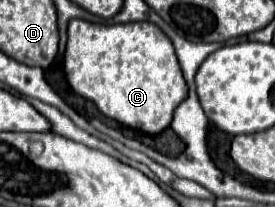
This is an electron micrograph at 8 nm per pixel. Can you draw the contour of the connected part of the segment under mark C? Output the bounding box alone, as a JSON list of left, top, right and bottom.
[63,19,187,133]

